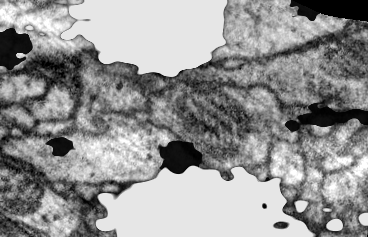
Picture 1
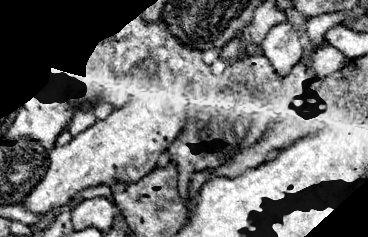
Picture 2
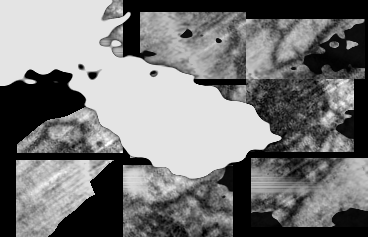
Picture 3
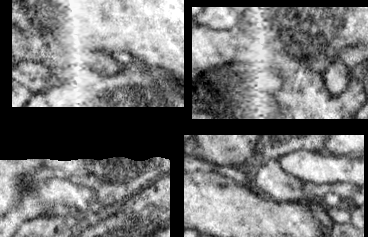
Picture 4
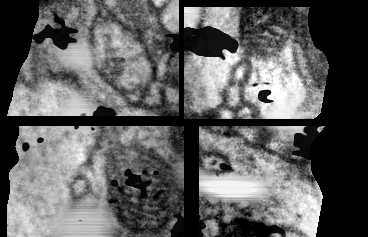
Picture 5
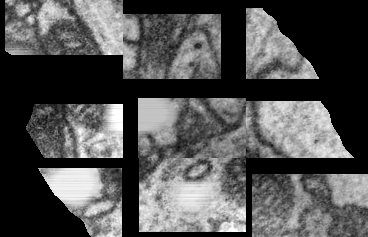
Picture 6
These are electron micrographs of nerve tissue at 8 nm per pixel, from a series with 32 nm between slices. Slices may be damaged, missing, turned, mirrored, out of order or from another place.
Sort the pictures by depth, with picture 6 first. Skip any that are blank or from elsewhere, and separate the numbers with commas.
6, 5, 4, 3, 2, 1

